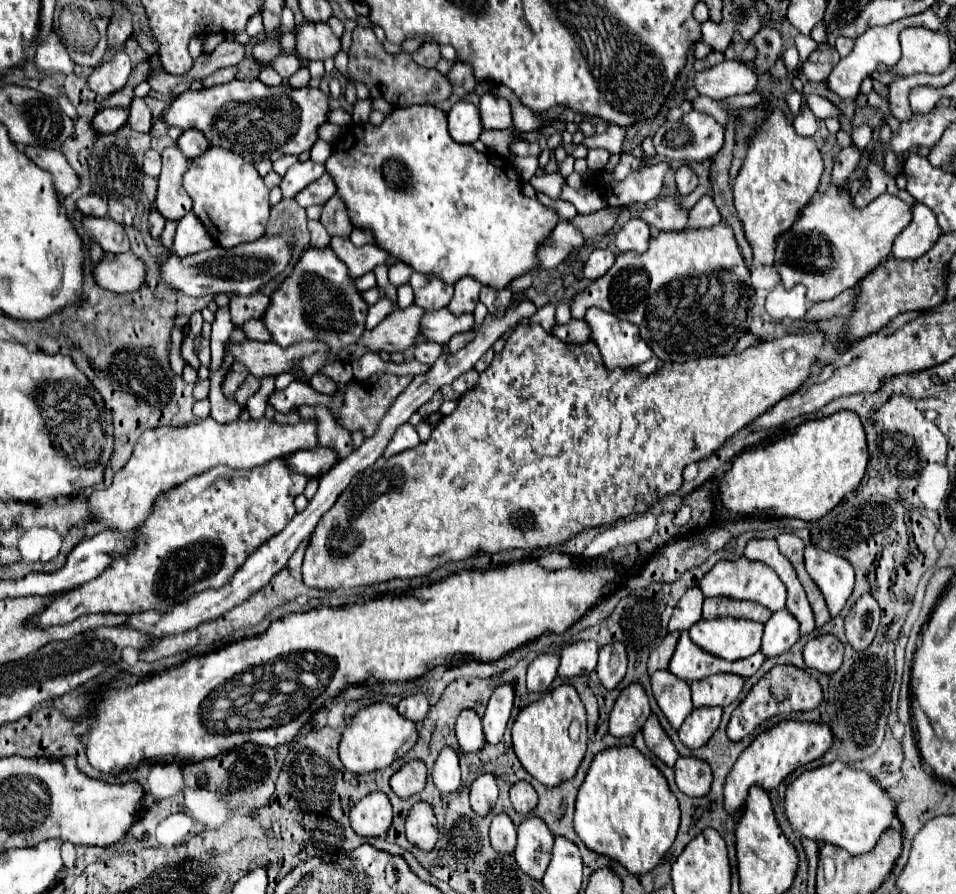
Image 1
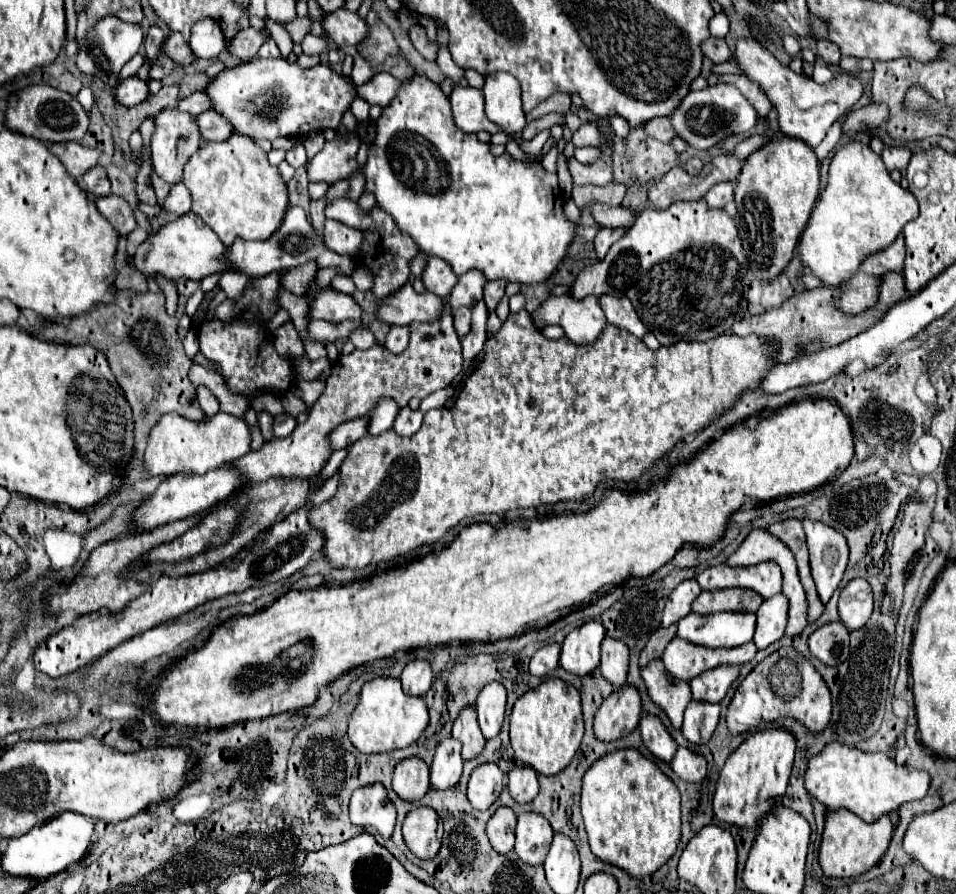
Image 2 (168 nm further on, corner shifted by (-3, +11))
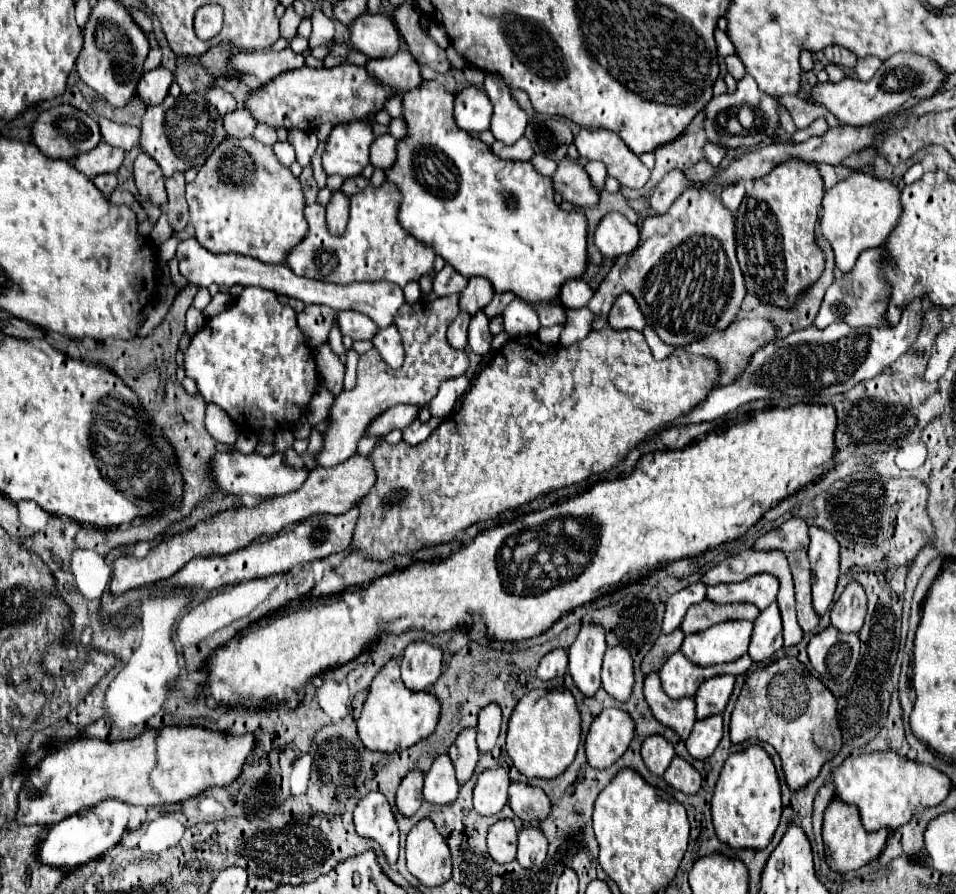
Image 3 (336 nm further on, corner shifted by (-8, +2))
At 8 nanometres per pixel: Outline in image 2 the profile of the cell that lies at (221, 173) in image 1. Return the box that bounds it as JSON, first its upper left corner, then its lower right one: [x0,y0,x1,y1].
[183,133,289,247]

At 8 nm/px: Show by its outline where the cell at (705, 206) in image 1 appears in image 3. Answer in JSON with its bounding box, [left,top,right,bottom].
[720,184,744,212]

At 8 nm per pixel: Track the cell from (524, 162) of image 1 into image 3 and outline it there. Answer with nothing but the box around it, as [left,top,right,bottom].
[454,86,492,132]

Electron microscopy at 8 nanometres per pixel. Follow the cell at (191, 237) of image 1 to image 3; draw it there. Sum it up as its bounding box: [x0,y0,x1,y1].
[176,236,406,328]

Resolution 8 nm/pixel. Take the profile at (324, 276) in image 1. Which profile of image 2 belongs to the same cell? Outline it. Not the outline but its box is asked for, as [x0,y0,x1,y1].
[311,289,361,323]

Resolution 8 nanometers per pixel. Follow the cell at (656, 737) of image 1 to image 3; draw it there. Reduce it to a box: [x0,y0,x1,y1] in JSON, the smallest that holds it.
[642,734,674,776]

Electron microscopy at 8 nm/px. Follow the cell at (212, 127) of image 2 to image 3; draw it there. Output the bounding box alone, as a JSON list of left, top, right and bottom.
[224,110,256,138]

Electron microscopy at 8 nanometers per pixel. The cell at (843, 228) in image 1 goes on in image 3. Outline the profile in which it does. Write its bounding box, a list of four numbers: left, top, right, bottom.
[818,170,902,274]

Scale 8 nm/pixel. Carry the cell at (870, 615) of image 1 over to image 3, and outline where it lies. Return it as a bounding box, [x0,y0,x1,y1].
[832,582,866,634]

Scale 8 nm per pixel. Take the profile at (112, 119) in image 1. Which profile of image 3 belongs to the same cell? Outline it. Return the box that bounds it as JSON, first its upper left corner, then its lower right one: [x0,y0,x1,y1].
[136,66,174,106]

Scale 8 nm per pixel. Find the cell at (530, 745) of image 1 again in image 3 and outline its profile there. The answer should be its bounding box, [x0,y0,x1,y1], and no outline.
[506,690,580,780]

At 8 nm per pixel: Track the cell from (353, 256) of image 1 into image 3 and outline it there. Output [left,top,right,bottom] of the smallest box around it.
[326,192,348,236]

